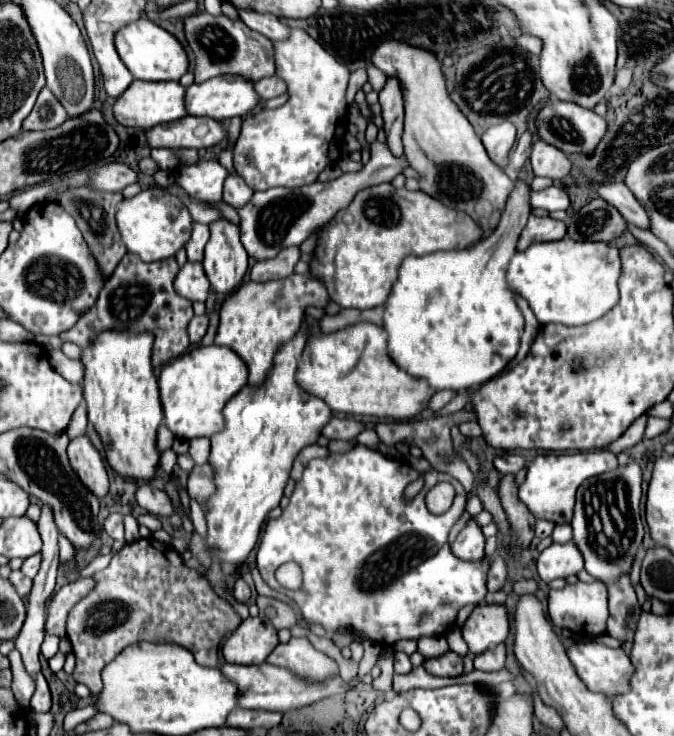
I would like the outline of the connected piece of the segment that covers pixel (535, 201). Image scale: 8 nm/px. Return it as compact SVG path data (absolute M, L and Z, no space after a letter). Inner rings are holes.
M550 186L542 192L532 192L530 204L532 204L532 208L544 208L544 210L552 212L552 210L566 210L570 206L570 200L562 188Z

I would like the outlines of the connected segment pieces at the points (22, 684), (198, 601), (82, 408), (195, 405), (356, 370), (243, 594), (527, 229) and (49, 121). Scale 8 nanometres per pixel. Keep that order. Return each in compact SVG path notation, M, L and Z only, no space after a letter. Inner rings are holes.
M14 648L10 654L8 654L8 660L12 664L12 674L14 674L14 682L12 682L12 692L16 696L16 702L22 706L22 708L30 708L30 698L34 694L34 680L28 676L28 672L24 670L24 664L22 664L22 658L20 658L20 652Z
M156 538L126 544L112 556L110 566L94 574L96 588L70 612L66 634L76 656L74 680L86 684L92 696L102 690L100 672L126 646L136 642L174 642L188 648L200 666L220 666L220 640L240 626L234 608L216 596L208 580L184 566L182 556Z
M82 402L78 408L76 408L76 412L74 412L74 416L72 416L72 420L70 420L70 424L68 424L68 436L70 438L76 438L76 436L82 436L84 432L86 432L86 424L88 424L88 420L86 420L86 404Z
M216 344L192 348L190 352L178 356L172 364L166 364L160 372L158 384L160 384L160 398L162 398L166 426L176 436L182 436L186 440L192 440L198 436L212 436L212 434L220 432L220 428L224 428L222 408L246 382L248 382L248 368L244 368L244 360L240 360L240 356L236 356L230 348L216 346Z
M360 322L332 334L310 336L296 380L306 392L322 398L334 412L354 416L410 420L426 410L430 398L436 394L426 380L414 380L414 376L396 368L388 356L388 334L370 322Z
M240 578L240 580L236 582L236 586L234 586L234 598L236 598L238 602L248 602L248 600L250 600L250 596L252 596L250 586Z
M530 216L528 224L524 226L520 240L518 240L518 250L526 250L534 242L552 242L552 240L562 240L566 234L566 224L562 220L554 220L550 216Z
M44 88L34 104L34 110L24 120L22 128L24 130L50 130L62 124L66 118L68 114L62 108L62 104L56 100L56 96L48 88Z

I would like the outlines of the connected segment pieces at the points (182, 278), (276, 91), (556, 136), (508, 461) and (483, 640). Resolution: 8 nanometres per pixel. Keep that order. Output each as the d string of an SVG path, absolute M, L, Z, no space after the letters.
M186 262L186 266L180 268L174 280L174 290L192 302L206 302L210 288L208 288L208 278L204 276L202 264Z
M270 76L270 78L254 82L254 90L260 96L260 100L270 100L270 98L276 98L276 96L284 94L286 84L284 84L284 80L280 80L276 76Z
M562 100L544 102L544 106L538 114L536 126L538 126L538 134L544 142L556 146L558 150L562 150L566 154L592 154L608 130L608 122L602 116L598 116L596 112L582 108L574 102L562 102Z
M506 454L494 460L494 466L500 474L516 474L526 466L526 458L518 454Z
M478 604L462 628L462 636L472 654L494 648L510 632L510 616L504 604Z

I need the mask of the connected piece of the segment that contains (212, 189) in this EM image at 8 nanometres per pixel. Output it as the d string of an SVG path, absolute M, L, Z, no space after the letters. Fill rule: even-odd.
M198 160L174 172L176 182L196 200L202 202L220 202L222 184L228 176L226 168L216 160Z

